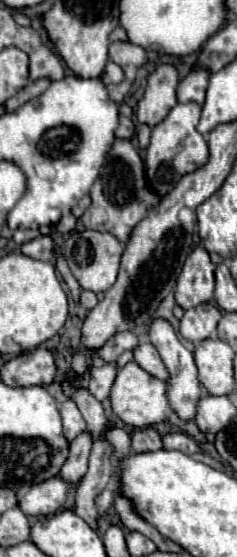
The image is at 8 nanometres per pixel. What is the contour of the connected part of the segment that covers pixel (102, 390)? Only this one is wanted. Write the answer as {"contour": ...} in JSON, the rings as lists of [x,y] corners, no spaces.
{"contour":[[[106,363],[100,369],[94,369],[92,367],[90,369],[90,385],[88,385],[88,391],[96,399],[104,401],[110,395],[110,387],[112,387],[114,379],[116,379],[116,363]]]}

